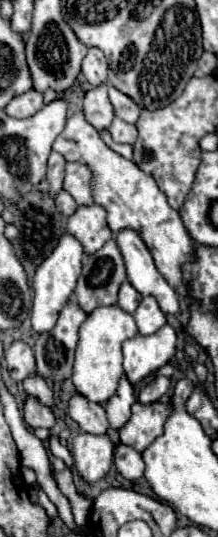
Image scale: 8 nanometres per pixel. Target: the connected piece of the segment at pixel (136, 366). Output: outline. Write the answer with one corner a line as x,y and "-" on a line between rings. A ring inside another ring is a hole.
169,324
159,328
155,334
137,334
135,338
127,340
123,344
123,368
127,378
137,384
139,380
165,366
175,354
175,344
177,336

